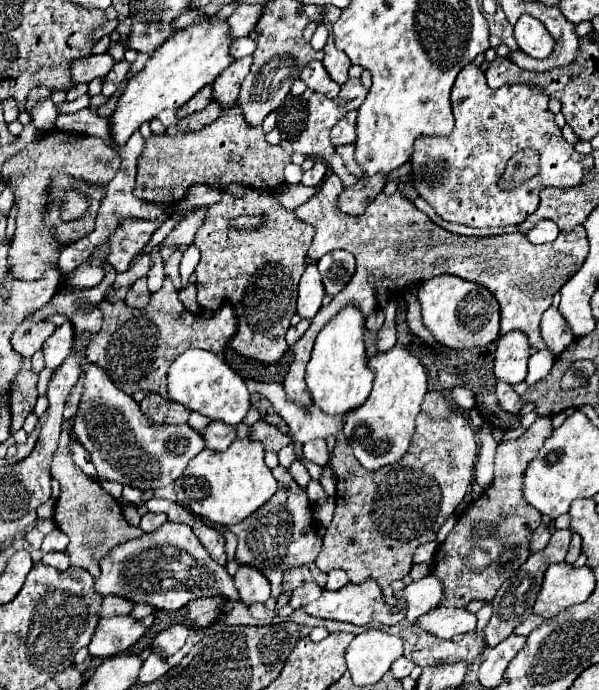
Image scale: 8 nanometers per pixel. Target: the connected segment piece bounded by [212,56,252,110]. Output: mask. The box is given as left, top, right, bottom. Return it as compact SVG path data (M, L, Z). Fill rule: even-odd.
M252 56L246 58L238 58L234 60L216 80L214 80L214 98L220 102L222 110L226 110L226 106L232 106L238 98L238 90L242 80L248 76L252 66Z

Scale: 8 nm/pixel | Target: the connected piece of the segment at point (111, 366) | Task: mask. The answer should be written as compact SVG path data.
M164 278L162 288L152 292L144 310L130 308L124 302L100 302L96 308L104 314L104 326L88 344L86 360L102 366L110 380L126 394L144 390L170 400L166 390L166 372L174 358L188 348L202 348L220 354L236 330L236 318L230 304L222 304L208 318L190 312L186 314L170 278Z

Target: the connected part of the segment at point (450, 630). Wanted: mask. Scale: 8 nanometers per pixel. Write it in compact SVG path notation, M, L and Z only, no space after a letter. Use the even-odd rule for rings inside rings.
M438 606L438 608L422 614L414 624L442 640L452 640L458 634L466 634L466 632L474 630L476 616L464 608Z

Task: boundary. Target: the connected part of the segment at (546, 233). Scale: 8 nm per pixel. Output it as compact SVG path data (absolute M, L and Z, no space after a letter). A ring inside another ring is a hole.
M540 220L530 232L528 232L528 240L532 244L544 244L544 242L552 242L556 236L560 234L558 226L550 220Z

